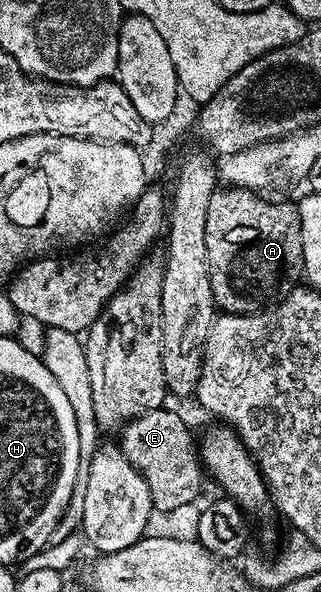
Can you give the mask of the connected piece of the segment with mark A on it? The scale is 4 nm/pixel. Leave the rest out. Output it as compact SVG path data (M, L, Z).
M230 186L214 190L211 204L207 204L207 264L211 272L211 292L214 303L224 313L260 314L262 310L276 306L302 281L305 257L303 256L303 236L301 235L301 211L296 205L288 206L285 202L268 202L269 200L268 197L254 194L252 190L241 190L238 186Z

